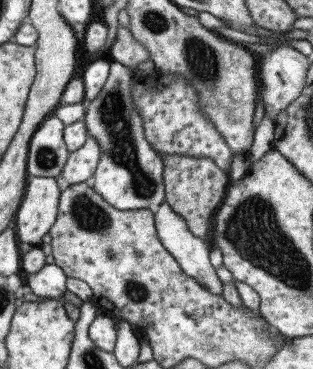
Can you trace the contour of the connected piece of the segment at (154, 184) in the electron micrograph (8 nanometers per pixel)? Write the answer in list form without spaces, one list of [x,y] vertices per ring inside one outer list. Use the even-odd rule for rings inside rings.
[[[109,62],[108,76],[103,84],[102,90],[95,99],[85,103],[83,121],[87,136],[93,136],[100,147],[100,156],[96,165],[94,175],[89,180],[89,185],[109,205],[118,210],[148,209],[155,213],[159,205],[164,202],[164,185],[162,180],[163,162],[147,143],[142,133],[142,121],[136,107],[131,101],[130,83],[132,82],[132,71],[125,65],[117,62]]]

